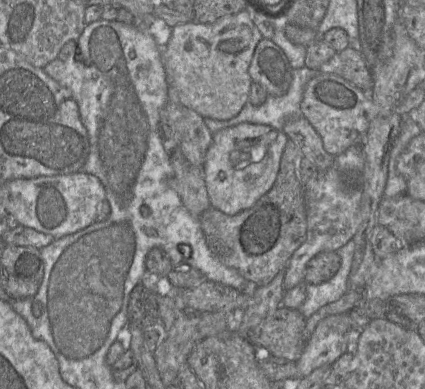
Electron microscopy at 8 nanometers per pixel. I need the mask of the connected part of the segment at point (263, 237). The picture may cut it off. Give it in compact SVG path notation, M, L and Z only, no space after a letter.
M288 140L281 156L274 184L252 207L236 215L227 215L211 206L200 217L202 231L210 250L224 265L236 269L250 285L260 287L270 283L279 272L285 270L293 253L306 240L306 206L303 184L298 176L298 165L302 157L298 146Z

